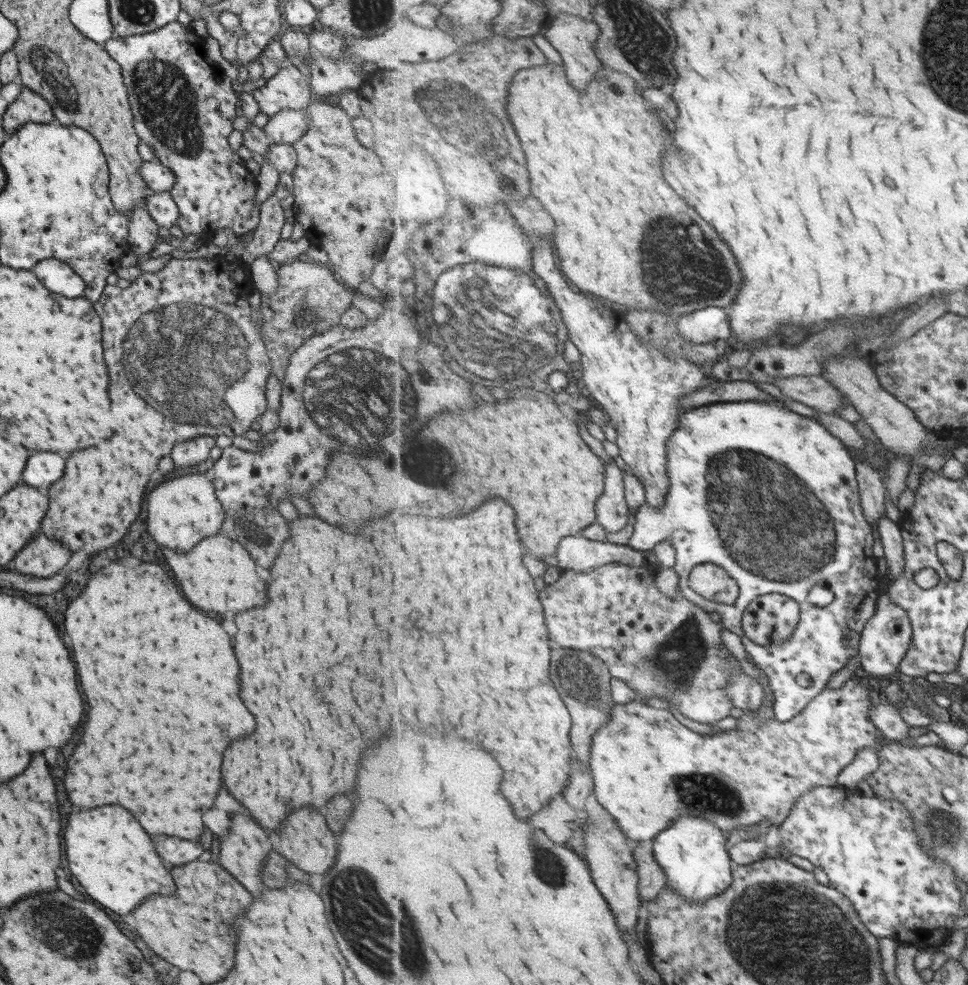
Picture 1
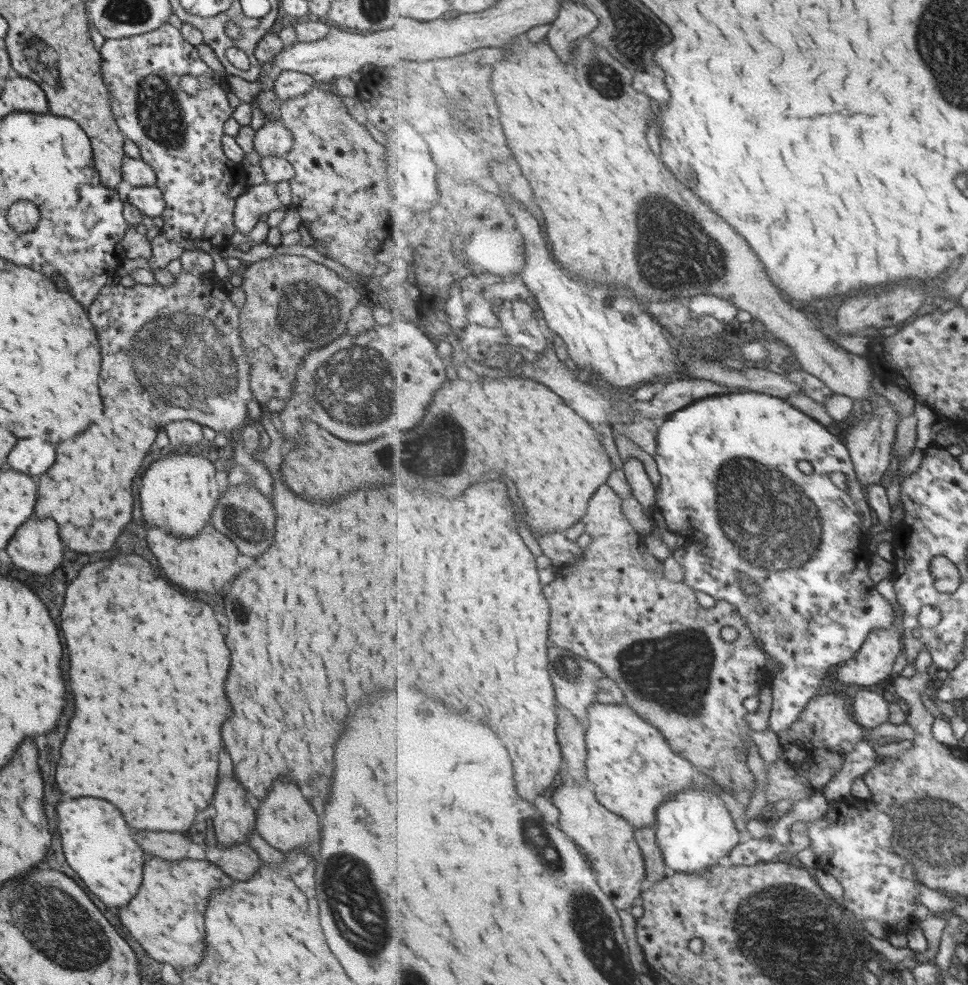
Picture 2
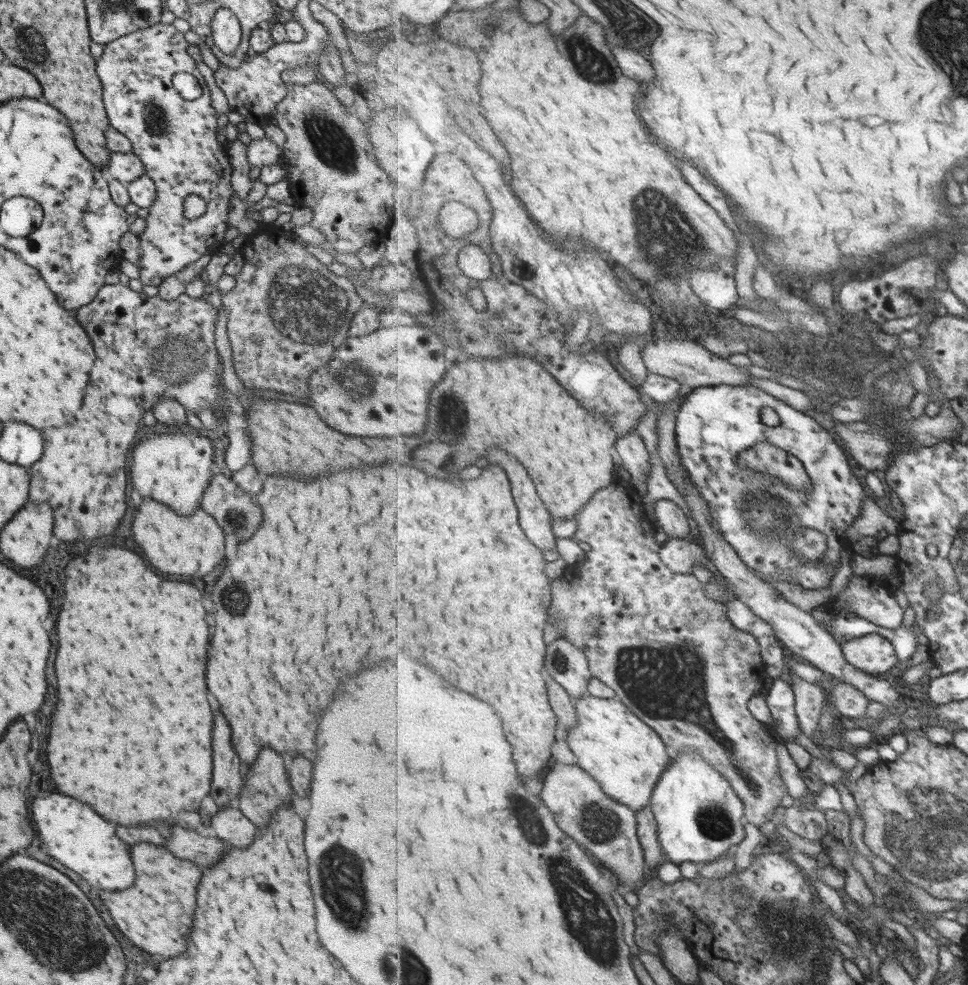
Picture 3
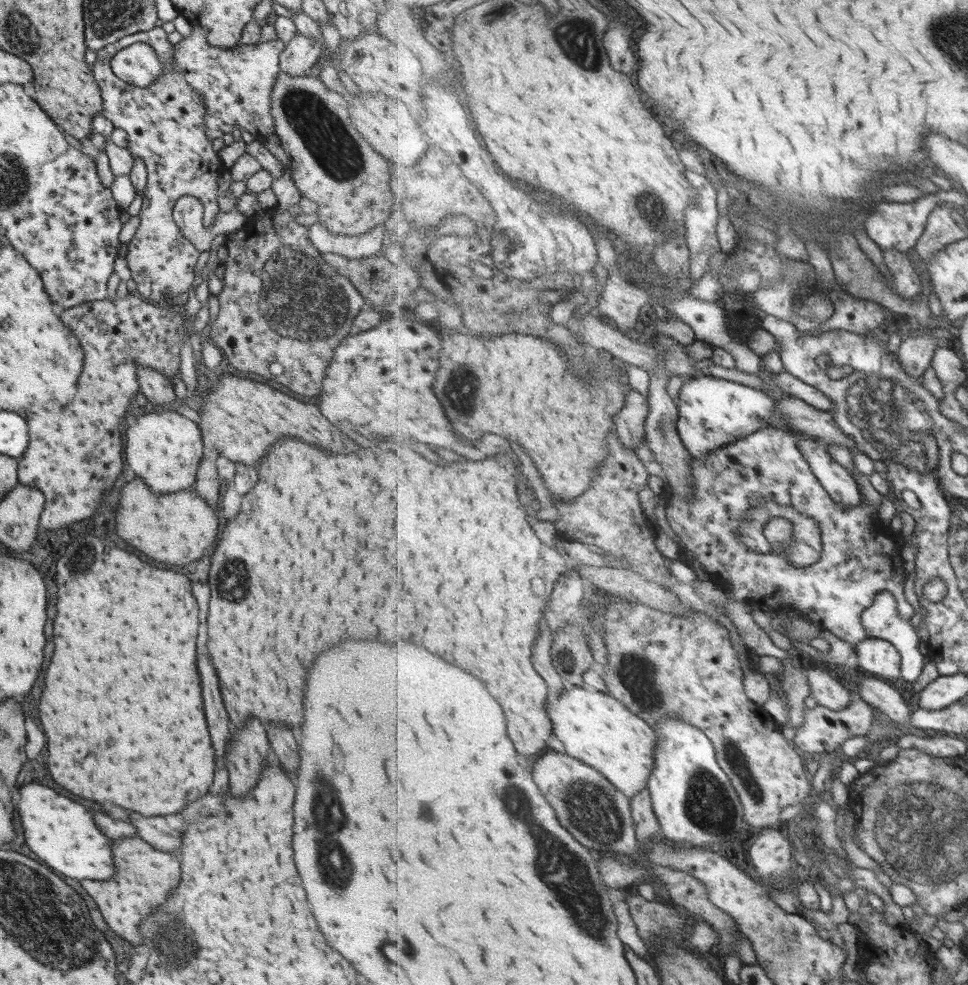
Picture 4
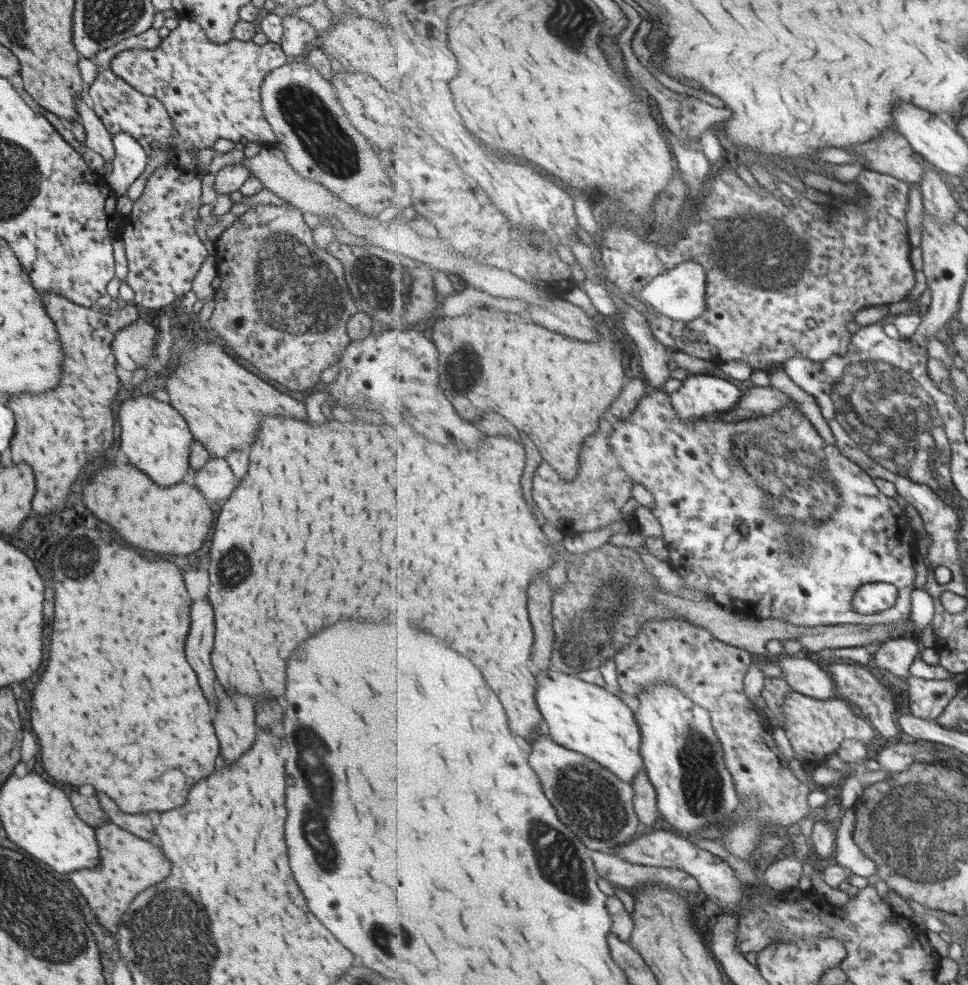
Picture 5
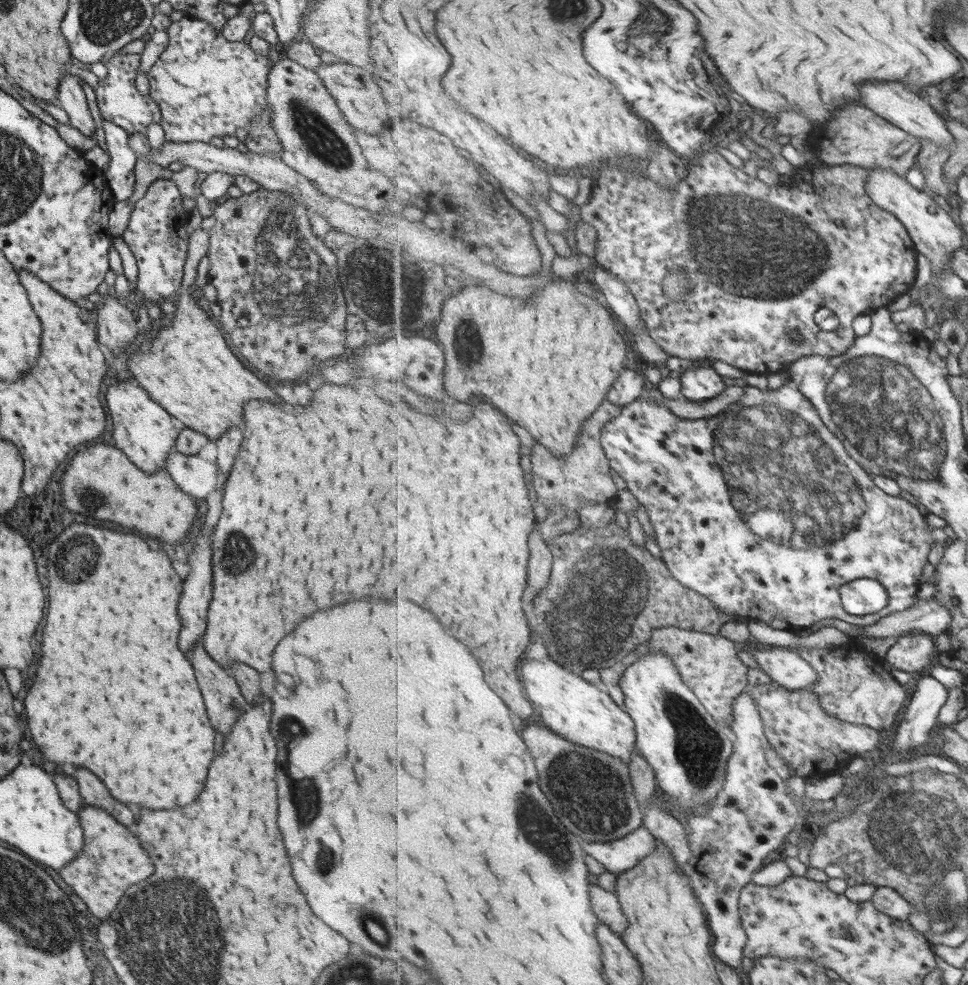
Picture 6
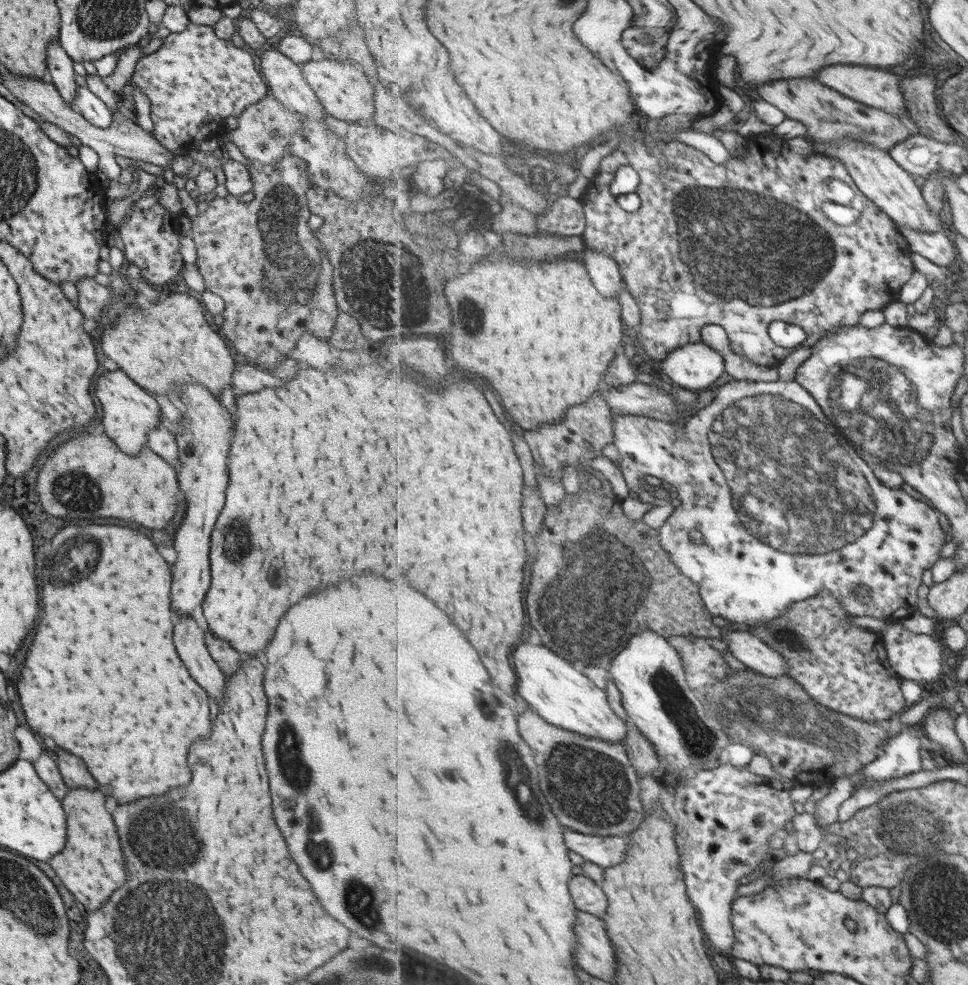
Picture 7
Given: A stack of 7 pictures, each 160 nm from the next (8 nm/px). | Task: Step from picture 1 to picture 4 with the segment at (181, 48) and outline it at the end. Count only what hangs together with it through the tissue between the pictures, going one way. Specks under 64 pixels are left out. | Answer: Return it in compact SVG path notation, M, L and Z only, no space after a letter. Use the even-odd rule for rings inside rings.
M153 27L145 32L128 34L115 42L110 42L96 51L96 59L92 64L92 74L99 93L101 93L101 112L111 122L113 129L121 128L127 135L126 148L133 157L139 157L146 168L146 185L142 194L141 210L139 210L139 225L126 245L124 255L125 264L129 269L130 280L135 284L135 294L148 298L149 302L166 304L164 294L181 294L191 289L193 282L193 268L199 254L198 250L187 240L172 219L172 209L175 201L181 196L194 196L203 204L202 223L207 229L211 226L215 214L219 212L217 202L217 177L223 171L229 171L221 163L216 152L213 151L212 142L205 137L203 117L205 105L197 91L193 91L187 80L177 75L172 66L173 44L167 41L165 31L161 27ZM133 43L149 45L166 68L166 72L153 80L147 87L133 87L115 77L110 69L111 57L121 49Z

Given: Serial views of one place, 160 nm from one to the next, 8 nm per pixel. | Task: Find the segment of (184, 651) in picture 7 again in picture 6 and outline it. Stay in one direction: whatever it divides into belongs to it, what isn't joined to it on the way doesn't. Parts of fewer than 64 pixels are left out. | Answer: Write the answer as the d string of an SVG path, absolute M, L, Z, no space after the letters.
M197 642L197 646L193 646L193 650L189 652L187 656L189 664L193 666L193 674L195 674L195 680L197 680L197 686L201 690L201 696L203 696L203 702L205 702L205 708L207 708L207 718L211 722L211 726L219 732L219 734L227 734L232 729L232 724L236 721L236 718L245 712L249 708L248 702L243 698L240 693L237 683L234 678L227 676L227 672L217 666L209 656L207 652L203 650L201 642Z

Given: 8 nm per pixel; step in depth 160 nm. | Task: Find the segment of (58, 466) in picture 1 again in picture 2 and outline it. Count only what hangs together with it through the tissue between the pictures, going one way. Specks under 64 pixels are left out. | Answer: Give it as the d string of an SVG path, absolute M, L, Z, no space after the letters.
M25 438L17 440L15 446L9 450L6 458L7 468L31 476L42 475L53 464L53 448L39 438Z

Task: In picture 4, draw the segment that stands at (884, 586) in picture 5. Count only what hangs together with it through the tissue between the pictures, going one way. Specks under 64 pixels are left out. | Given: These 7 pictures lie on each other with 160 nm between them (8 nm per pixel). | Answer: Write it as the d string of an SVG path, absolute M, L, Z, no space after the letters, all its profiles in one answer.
M884 592L877 596L877 600L873 602L873 605L864 612L861 622L864 623L869 638L891 641L900 650L902 656L902 678L905 681L917 682L921 678L921 674L923 674L923 666L925 666L928 654L926 647L919 639L919 634L917 634L918 628L915 620L903 621L898 616L898 605L894 595L891 592Z

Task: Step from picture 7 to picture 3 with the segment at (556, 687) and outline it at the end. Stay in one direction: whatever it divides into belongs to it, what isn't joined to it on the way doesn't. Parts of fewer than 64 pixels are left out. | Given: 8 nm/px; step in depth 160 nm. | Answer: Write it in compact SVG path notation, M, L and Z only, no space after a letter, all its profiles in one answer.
M587 694L575 705L578 723L569 730L567 742L578 756L578 764L589 771L617 802L636 811L650 806L657 781L672 765L673 758L668 753L667 743L617 697L599 698Z

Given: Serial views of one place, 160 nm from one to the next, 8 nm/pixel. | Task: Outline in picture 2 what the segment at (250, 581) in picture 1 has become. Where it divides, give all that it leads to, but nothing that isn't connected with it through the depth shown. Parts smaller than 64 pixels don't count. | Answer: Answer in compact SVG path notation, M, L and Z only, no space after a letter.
M211 524L205 525L195 536L192 537L173 537L161 528L147 526L145 528L145 540L149 542L149 550L153 552L159 568L163 574L173 580L175 584L183 586L189 592L201 592L201 594L217 594L235 574L241 572L237 566L235 555L239 552L233 541L224 534L221 534Z

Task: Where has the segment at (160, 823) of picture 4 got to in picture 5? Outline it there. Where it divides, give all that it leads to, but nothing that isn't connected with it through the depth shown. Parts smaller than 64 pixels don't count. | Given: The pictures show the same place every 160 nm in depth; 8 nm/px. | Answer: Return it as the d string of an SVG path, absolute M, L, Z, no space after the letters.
M95 792L95 796L97 796L97 800L99 800L101 810L107 814L107 818L109 818L115 826L119 826L121 830L125 830L125 832L129 832L129 834L135 834L135 836L139 836L139 838L147 842L157 843L157 838L155 838L155 834L153 834L153 826L151 826L149 818L147 818L145 814L129 814L129 816L127 816L127 814L123 814L121 810L117 810L117 806L115 806L109 798L105 798L101 792Z

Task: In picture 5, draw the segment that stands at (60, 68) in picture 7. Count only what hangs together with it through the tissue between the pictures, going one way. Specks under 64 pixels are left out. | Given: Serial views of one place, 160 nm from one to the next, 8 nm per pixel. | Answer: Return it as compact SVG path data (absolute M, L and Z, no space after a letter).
M82 97L75 100L78 117L81 119L83 134L85 135L85 147L102 156L104 161L110 163L113 160L113 145L111 145L111 134L109 134L98 116L85 104Z

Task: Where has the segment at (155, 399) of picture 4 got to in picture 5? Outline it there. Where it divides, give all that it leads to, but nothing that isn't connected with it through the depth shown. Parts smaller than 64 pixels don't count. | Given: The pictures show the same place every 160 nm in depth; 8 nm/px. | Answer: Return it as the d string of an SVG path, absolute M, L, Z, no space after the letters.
M137 319L120 328L113 335L111 344L115 363L129 372L141 366L147 376L161 376L162 370L158 367L156 358L151 357L154 334L149 320Z

